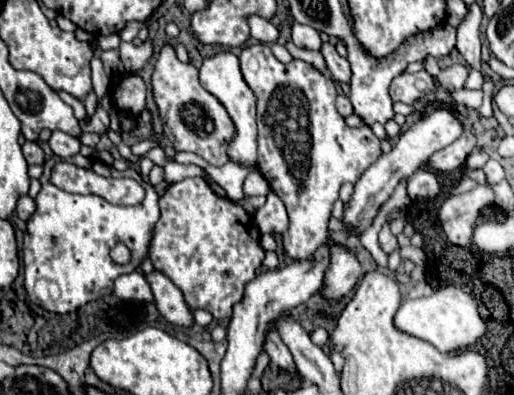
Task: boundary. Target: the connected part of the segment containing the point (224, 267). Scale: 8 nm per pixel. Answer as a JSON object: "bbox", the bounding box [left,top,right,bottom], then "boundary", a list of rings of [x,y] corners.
{"bbox":[149,178,265,320],"boundary":[[[185,178],[181,182],[169,184],[165,194],[159,198],[159,208],[161,216],[153,228],[153,240],[149,244],[149,258],[153,266],[169,276],[183,292],[191,312],[207,310],[217,320],[229,320],[229,316],[233,316],[233,304],[241,300],[245,294],[245,284],[253,280],[265,258],[265,250],[259,242],[261,234],[253,216],[245,212],[241,204],[217,196],[203,178]]]}

